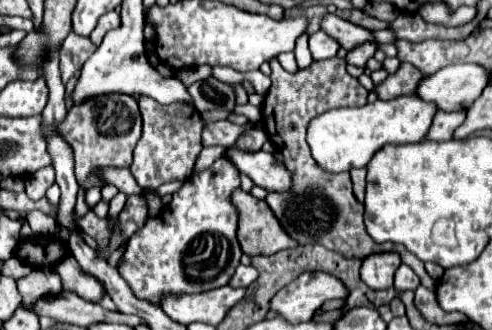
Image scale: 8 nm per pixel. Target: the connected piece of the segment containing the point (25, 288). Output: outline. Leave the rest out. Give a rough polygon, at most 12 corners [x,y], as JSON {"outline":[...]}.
{"outline":[[32,270],[16,280],[24,302],[62,290],[56,272]]}

